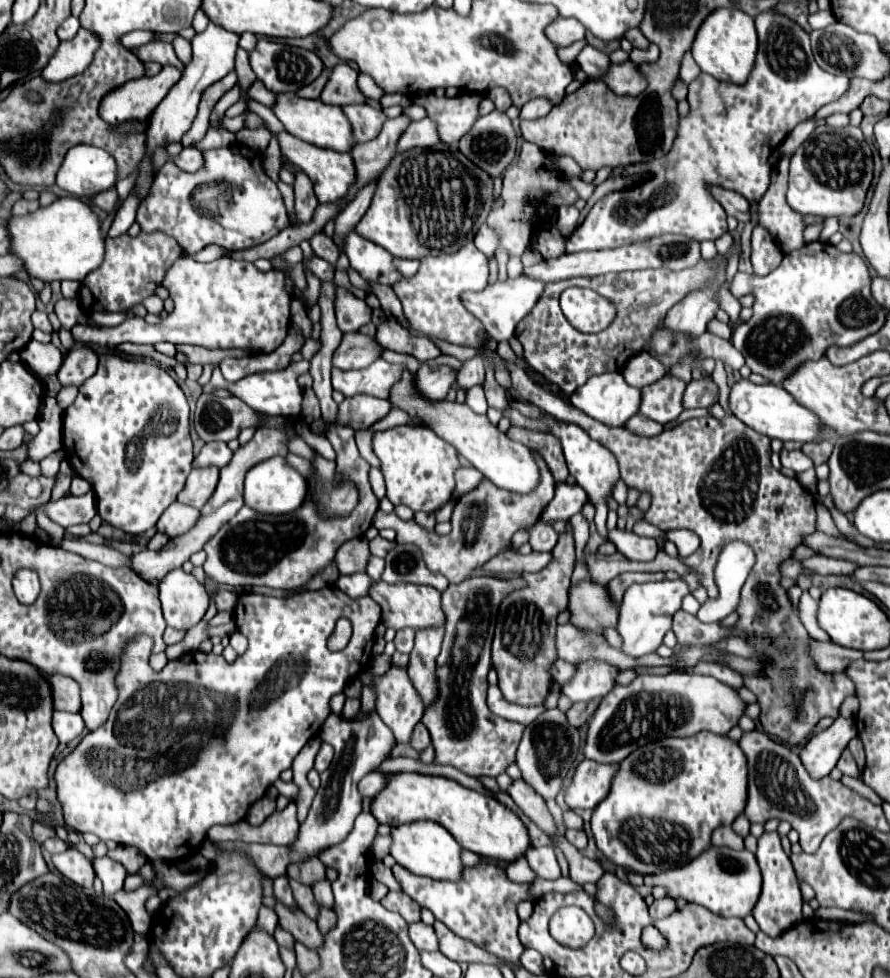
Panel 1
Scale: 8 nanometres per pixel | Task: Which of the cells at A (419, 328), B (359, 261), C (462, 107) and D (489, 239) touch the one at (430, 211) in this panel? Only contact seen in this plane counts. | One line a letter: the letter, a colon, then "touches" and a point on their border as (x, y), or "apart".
A: touches (447, 253)
B: touches (374, 242)
C: touches (448, 143)
D: touches (477, 232)

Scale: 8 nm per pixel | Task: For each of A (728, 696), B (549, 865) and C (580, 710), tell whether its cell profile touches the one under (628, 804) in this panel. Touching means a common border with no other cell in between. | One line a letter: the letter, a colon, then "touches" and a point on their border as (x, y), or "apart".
A: touches (673, 736)
B: apart
C: apart

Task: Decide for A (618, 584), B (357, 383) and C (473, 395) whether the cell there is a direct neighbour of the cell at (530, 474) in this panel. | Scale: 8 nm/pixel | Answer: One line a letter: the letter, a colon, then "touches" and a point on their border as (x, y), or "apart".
A: apart
B: touches (396, 383)
C: touches (473, 410)

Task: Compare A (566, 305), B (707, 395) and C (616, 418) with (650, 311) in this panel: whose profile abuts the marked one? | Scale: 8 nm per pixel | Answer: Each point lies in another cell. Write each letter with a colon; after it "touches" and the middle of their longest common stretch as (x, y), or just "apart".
A: touches (594, 292)
B: apart
C: touches (593, 376)

